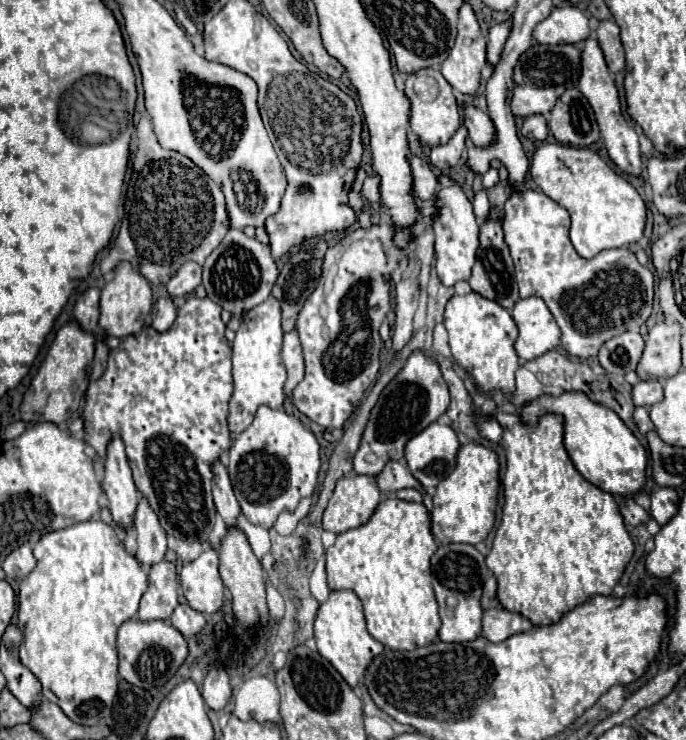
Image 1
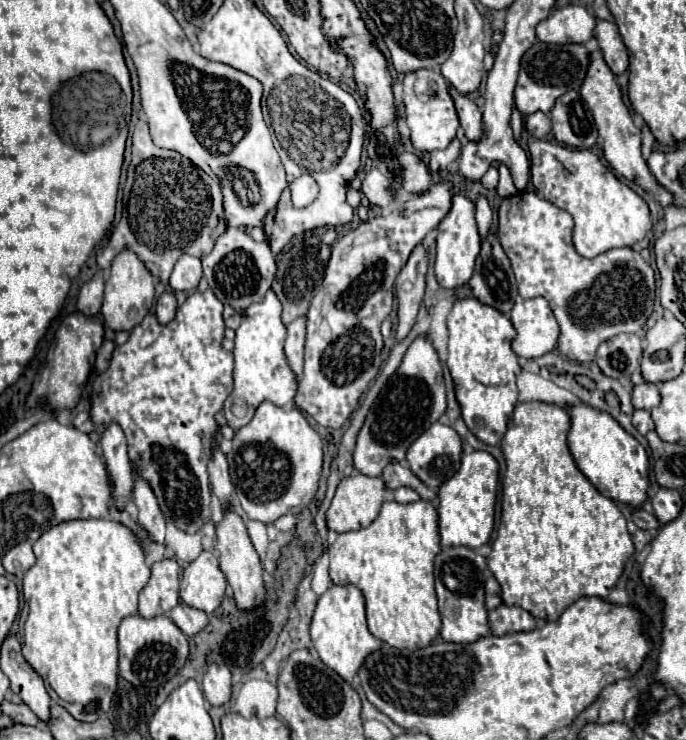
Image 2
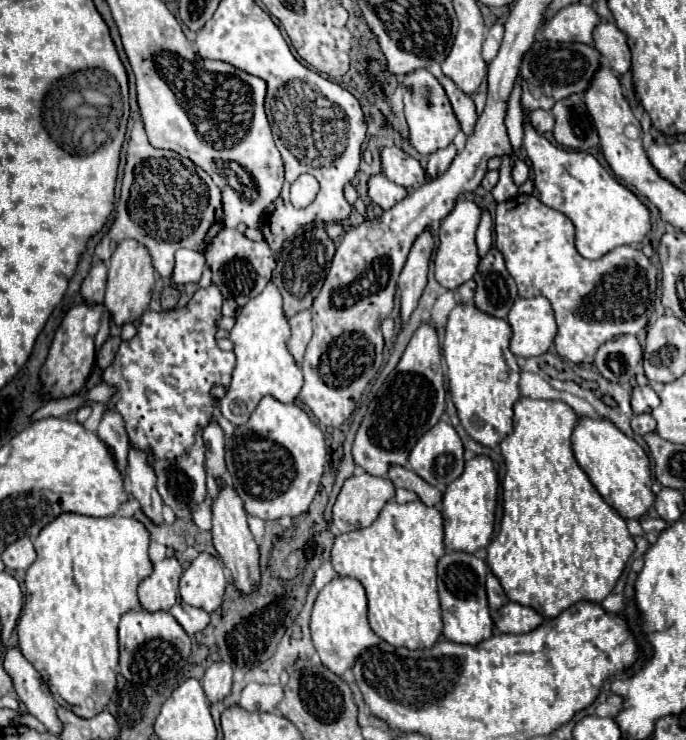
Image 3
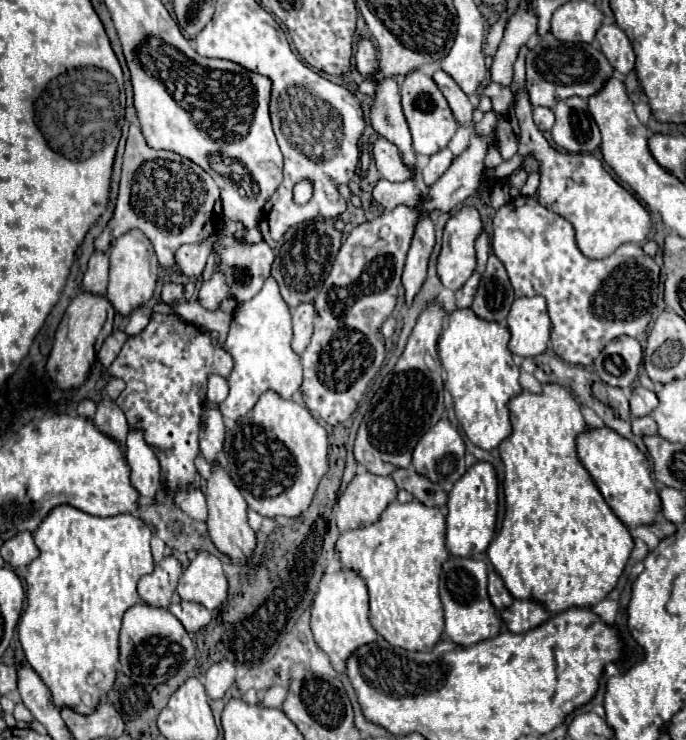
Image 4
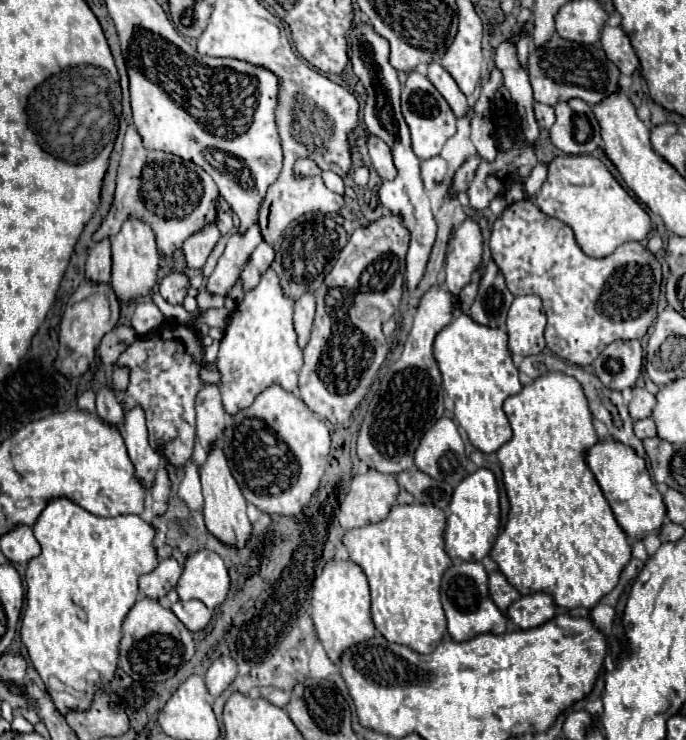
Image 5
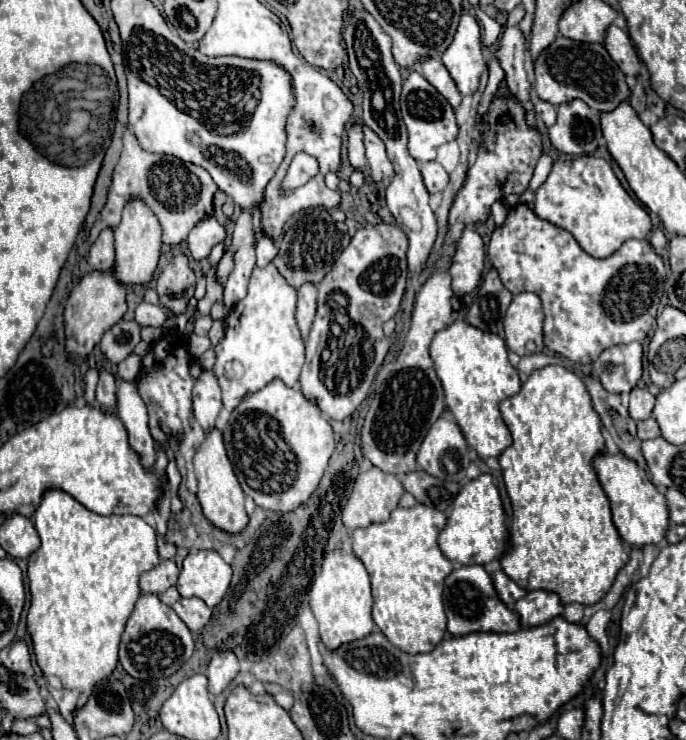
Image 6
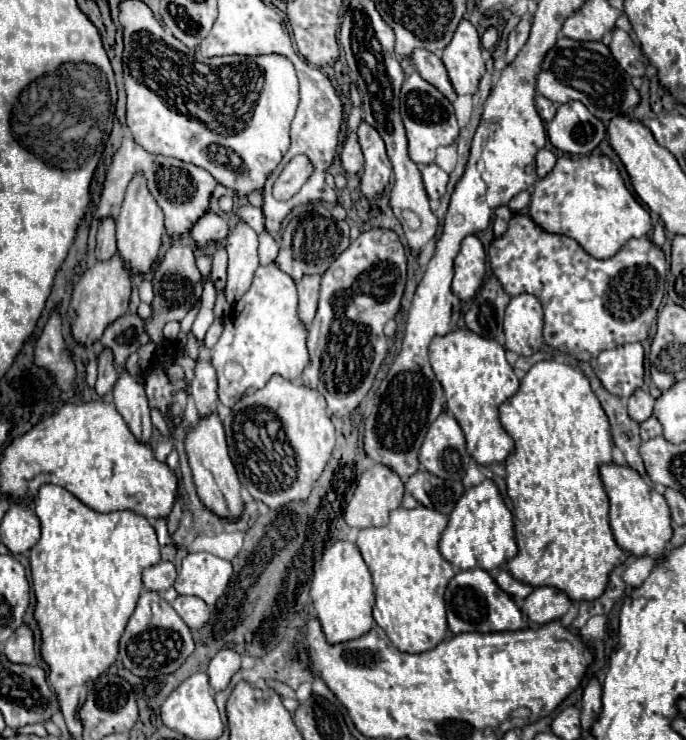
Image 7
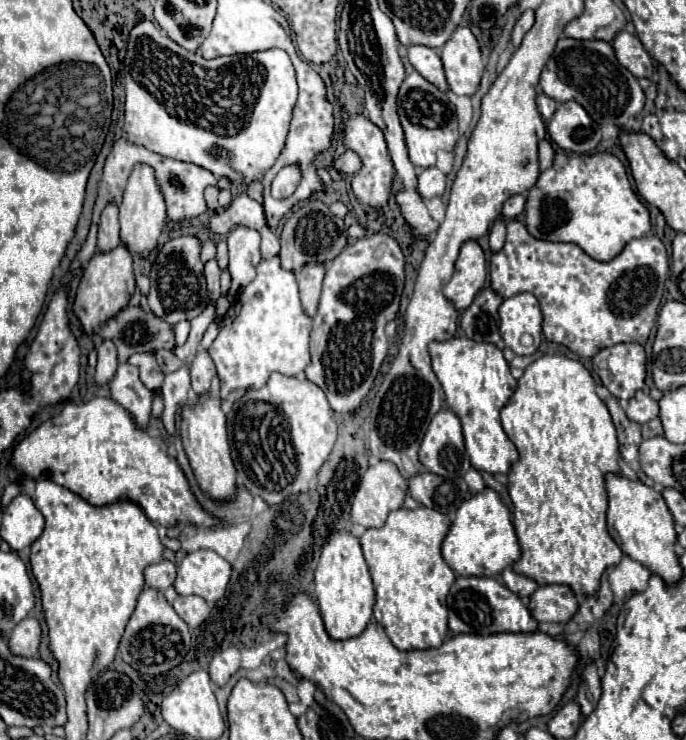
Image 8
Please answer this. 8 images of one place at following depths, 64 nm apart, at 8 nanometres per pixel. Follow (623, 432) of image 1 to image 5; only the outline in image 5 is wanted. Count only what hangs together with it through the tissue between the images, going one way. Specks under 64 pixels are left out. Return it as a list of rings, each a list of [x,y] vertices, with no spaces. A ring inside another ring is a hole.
[[[612,440],[612,442],[598,442],[586,452],[586,462],[596,476],[616,522],[622,526],[626,536],[634,540],[642,540],[648,534],[658,534],[662,520],[666,516],[666,506],[662,494],[656,490],[644,460],[628,446]]]

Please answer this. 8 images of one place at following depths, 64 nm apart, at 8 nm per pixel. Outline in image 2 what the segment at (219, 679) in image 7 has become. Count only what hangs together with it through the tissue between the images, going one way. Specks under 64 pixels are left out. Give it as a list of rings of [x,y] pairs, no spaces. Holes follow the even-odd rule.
[[[212,664],[204,674],[202,692],[212,706],[222,706],[230,700],[230,670],[226,664]]]

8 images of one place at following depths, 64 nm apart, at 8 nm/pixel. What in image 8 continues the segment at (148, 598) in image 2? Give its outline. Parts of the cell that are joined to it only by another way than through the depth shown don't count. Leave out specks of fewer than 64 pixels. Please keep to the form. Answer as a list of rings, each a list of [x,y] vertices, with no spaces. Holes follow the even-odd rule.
[[[162,560],[158,564],[150,564],[144,570],[144,578],[146,578],[148,586],[164,592],[168,586],[172,586],[172,582],[176,578],[176,566],[170,560]]]

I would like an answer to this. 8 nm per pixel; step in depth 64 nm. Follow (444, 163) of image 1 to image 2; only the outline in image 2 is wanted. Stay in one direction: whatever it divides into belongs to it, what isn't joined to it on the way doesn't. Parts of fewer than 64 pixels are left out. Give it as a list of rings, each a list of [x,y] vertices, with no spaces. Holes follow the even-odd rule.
[[[454,138],[448,148],[444,148],[444,150],[434,150],[434,152],[430,154],[430,166],[428,166],[428,168],[430,168],[432,174],[444,172],[444,170],[448,170],[448,168],[458,160],[458,156],[460,156],[460,142]]]

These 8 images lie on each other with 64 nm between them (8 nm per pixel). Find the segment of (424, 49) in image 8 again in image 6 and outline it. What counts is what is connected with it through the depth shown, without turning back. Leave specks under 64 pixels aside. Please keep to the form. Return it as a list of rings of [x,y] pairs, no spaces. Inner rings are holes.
[[[424,58],[420,66],[422,66],[422,76],[452,104],[452,108],[458,108],[462,96],[458,94],[458,88],[454,86],[454,80],[450,78],[446,66],[438,58]]]

